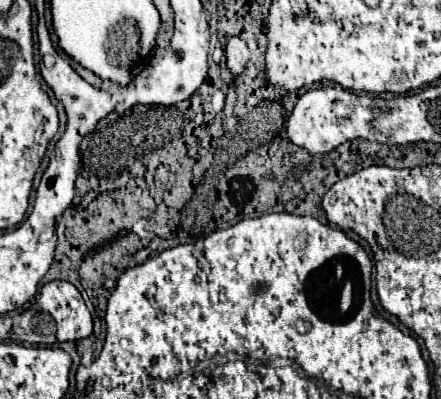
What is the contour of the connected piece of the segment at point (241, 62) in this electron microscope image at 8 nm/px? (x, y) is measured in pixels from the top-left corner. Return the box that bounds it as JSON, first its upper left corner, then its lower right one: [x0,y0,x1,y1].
[226,36,250,76]

